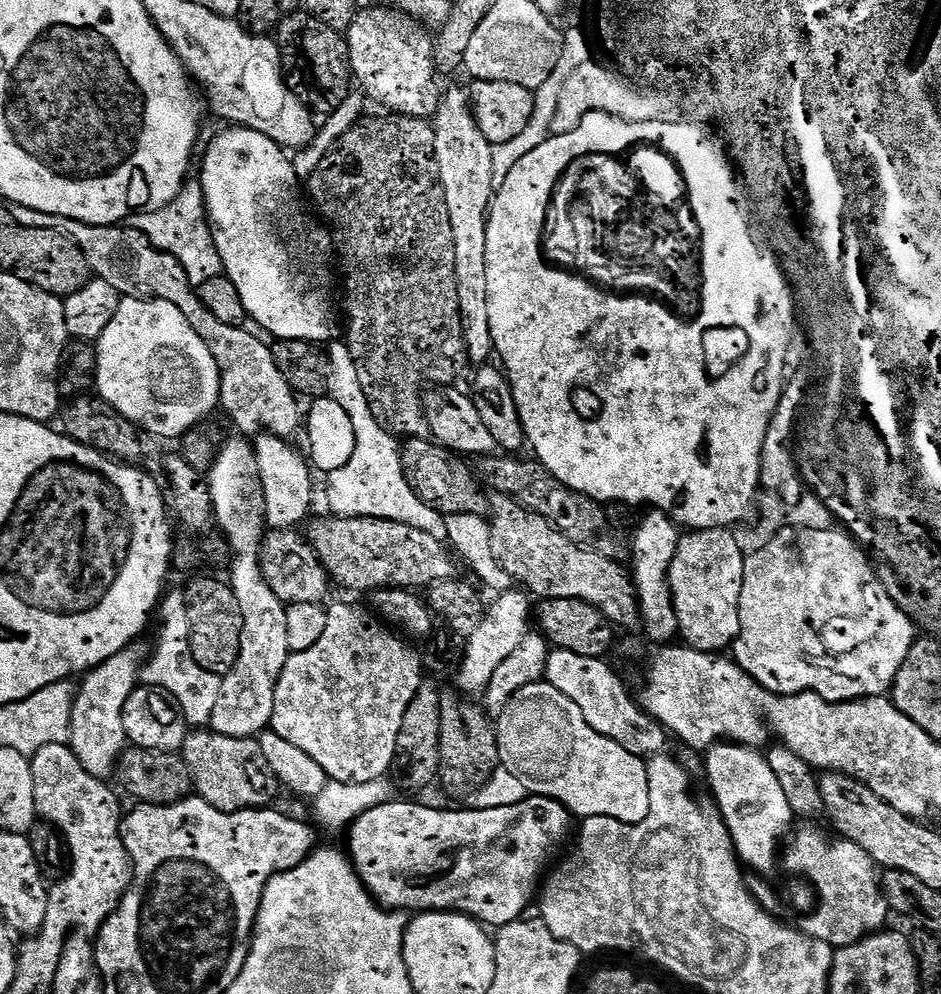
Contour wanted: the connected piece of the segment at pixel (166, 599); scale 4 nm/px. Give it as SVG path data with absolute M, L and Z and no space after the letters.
M183 591L171 592L163 597L158 608L158 616L164 619L164 625L160 628L160 637L156 640L152 657L143 661L142 680L149 688L161 688L169 692L178 702L189 725L204 726L209 723L214 706L218 703L222 680L210 670L202 670L192 656L188 641L188 598Z

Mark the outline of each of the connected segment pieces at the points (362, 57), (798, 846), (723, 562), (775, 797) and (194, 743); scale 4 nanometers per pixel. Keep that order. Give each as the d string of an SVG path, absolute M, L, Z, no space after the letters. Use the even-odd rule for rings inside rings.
M379 6L363 7L346 33L350 50L352 72L355 79L362 82L365 92L371 100L401 115L433 119L443 101L442 89L438 84L440 78L436 66L435 39L429 29L415 16L406 15L396 8Z
M812 826L802 827L782 852L782 866L806 876L817 894L814 908L803 918L800 930L833 948L856 944L865 937L881 931L890 909L882 885L882 876L876 860L858 846L843 838L833 846L825 836Z
M702 528L699 530L689 531L687 534L681 535L678 542L678 550L674 554L674 562L670 562L670 574L668 581L670 582L670 590L672 591L672 601L674 602L674 610L678 618L678 632L682 637L683 643L689 648L696 648L699 652L711 652L713 654L723 653L725 650L731 649L736 643L738 634L740 633L740 599L742 598L742 578L744 577L744 562L746 557L742 550L738 548L734 540L734 534L726 528Z
M721 742L712 745L705 752L704 759L708 784L717 804L715 807L727 826L737 857L758 872L770 871L778 864L780 838L794 822L794 817L767 757L759 749Z
M192 730L184 740L182 755L192 775L195 795L210 802L214 810L241 812L243 808L266 808L273 803L278 781L262 754L259 739L230 738L211 730Z

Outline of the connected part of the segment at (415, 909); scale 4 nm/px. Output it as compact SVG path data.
M530 794L522 802L518 802L514 806L498 806L497 808L474 808L471 806L465 806L461 812L447 812L444 808L431 808L428 804L407 804L404 800L399 800L399 798L393 798L386 804L379 804L374 806L370 810L366 810L357 820L352 821L350 827L347 829L348 832L348 848L347 851L350 853L350 859L352 861L352 867L356 869L356 873L360 875L360 880L364 883L364 887L368 889L368 893L371 894L372 899L380 905L381 908L386 908L389 910L407 910L412 914L419 914L422 912L459 912L466 916L471 916L473 920L479 920L481 924L487 926L492 930L499 930L505 928L510 922L521 919L525 915L524 912L528 908L528 903L532 900L532 891L537 891L538 885L541 883L542 875L540 876L540 871L543 870L544 864L551 865L553 863L552 855L555 854L556 848L560 848L564 844L564 839L568 836L568 827L574 823L574 817L571 812L568 811L566 806L562 806L554 798L546 798L545 796L538 796L535 794Z

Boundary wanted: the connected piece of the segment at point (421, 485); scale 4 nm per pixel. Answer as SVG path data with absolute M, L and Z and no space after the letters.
M408 438L403 441L400 461L404 467L404 476L412 484L418 498L428 508L433 508L441 516L460 515L487 517L490 512L490 496L484 493L477 473L470 467L469 461L461 458L448 448L443 448L432 438Z

